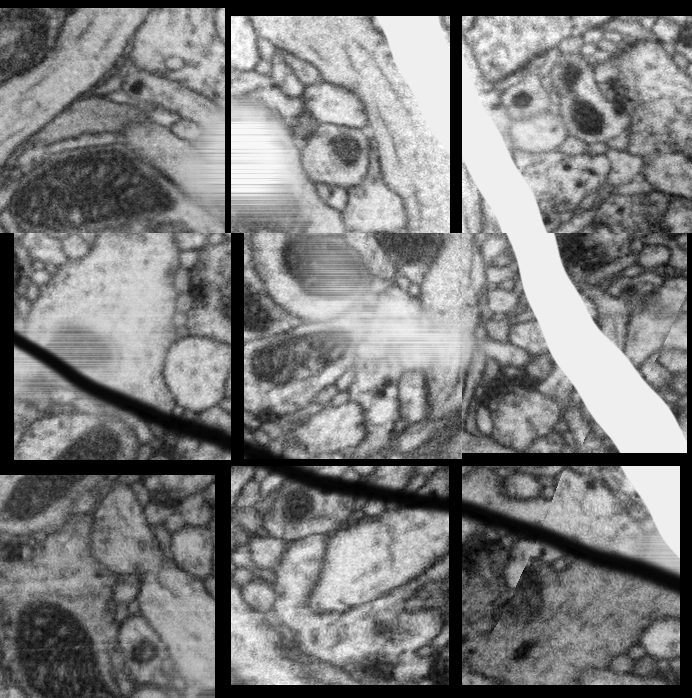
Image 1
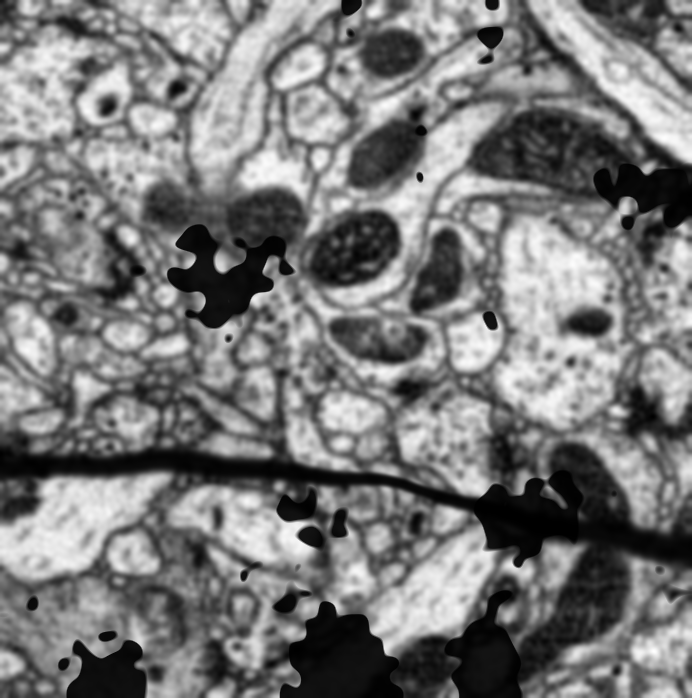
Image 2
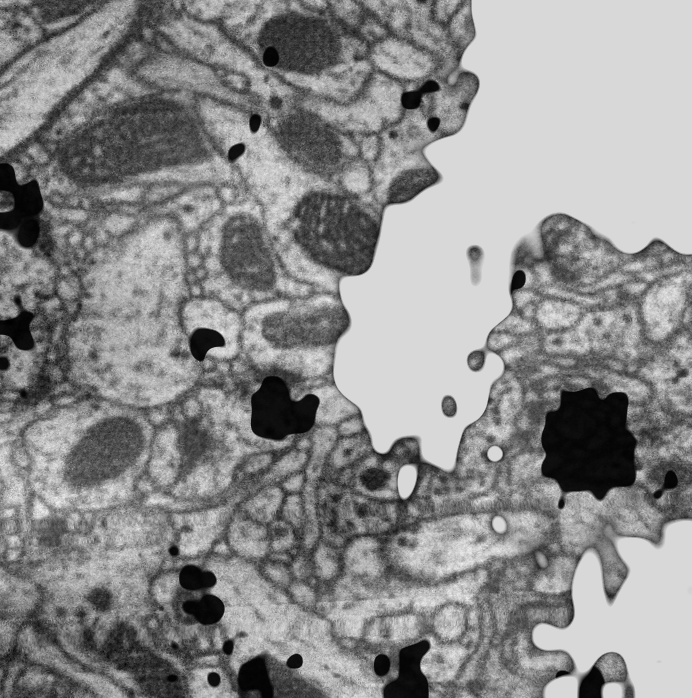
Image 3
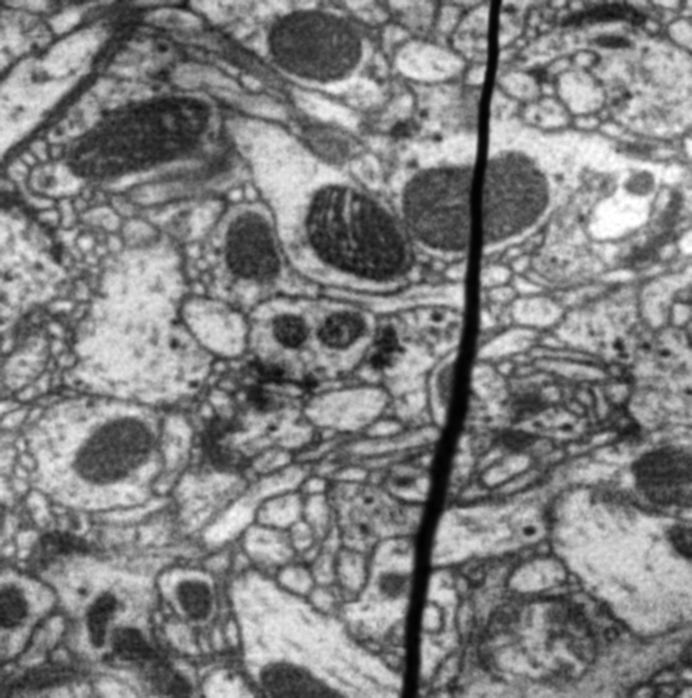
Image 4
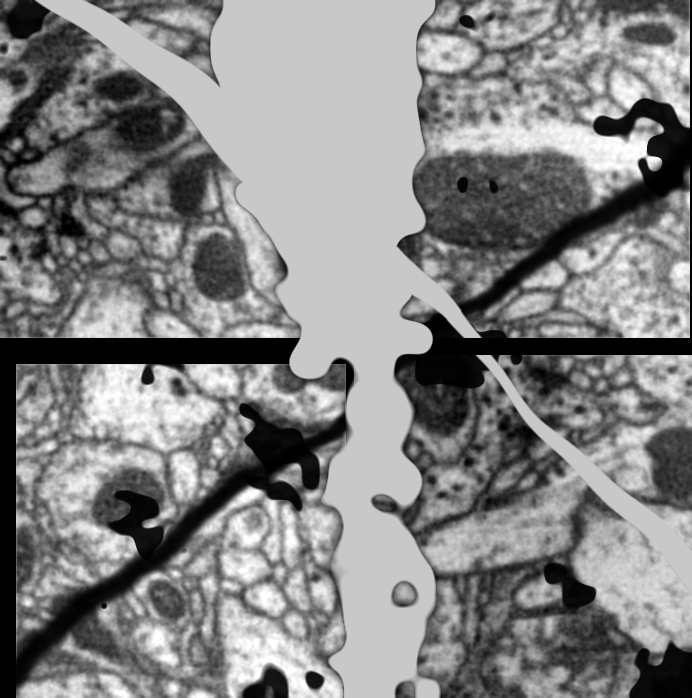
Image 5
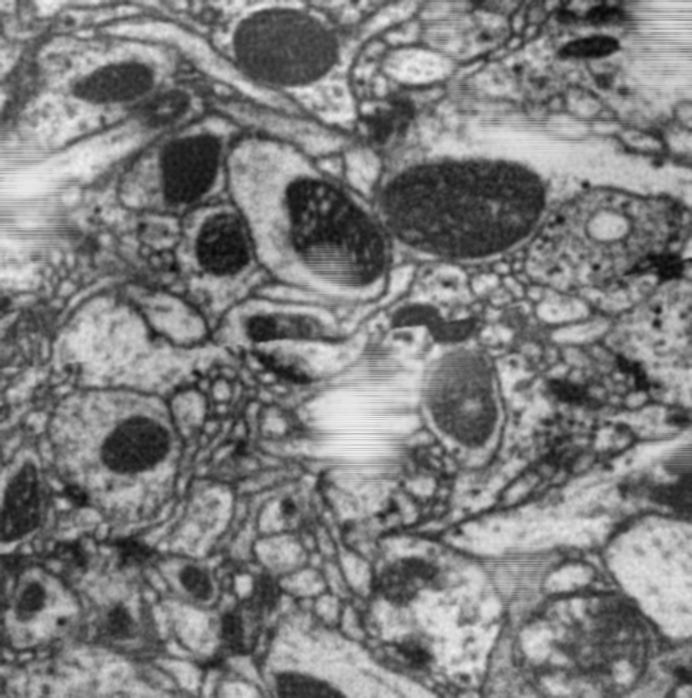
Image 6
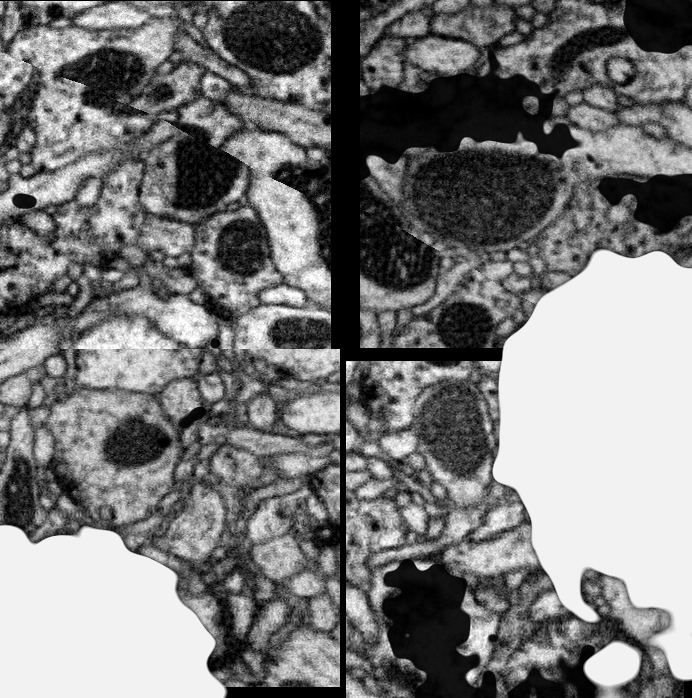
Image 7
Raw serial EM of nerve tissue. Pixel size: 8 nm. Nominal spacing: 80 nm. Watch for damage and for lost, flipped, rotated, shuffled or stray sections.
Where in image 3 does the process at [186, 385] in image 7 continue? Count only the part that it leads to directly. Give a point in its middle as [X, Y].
[165, 470]

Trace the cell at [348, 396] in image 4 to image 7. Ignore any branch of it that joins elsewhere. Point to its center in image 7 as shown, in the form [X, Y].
[330, 414]

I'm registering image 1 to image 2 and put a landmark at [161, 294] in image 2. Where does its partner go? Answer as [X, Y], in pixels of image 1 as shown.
[495, 299]

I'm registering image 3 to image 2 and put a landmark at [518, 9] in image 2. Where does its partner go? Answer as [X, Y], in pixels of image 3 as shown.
[172, 1]

